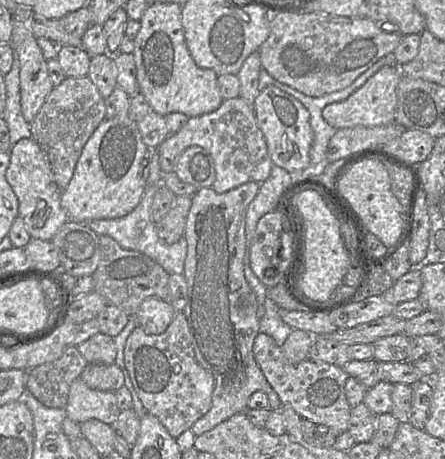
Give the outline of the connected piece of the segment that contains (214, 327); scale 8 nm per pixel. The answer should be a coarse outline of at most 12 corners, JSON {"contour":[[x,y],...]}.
{"contour":[[260,183],[192,196],[183,313],[215,381],[195,436],[278,394],[253,355],[258,302],[244,273]]}

